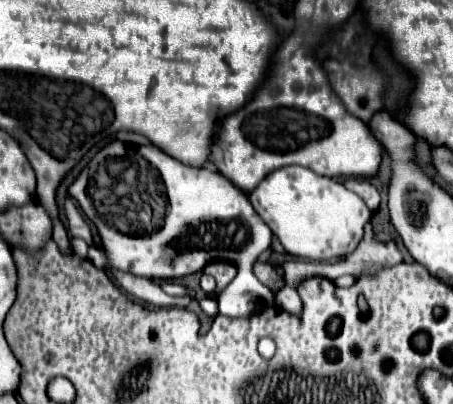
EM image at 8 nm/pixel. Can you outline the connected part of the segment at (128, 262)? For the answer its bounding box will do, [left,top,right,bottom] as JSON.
[69,140,273,318]

